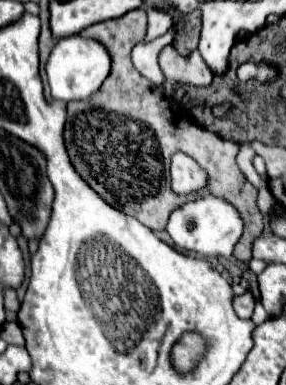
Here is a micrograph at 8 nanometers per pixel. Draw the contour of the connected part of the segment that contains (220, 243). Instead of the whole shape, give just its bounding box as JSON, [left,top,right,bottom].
[167,195,246,272]

